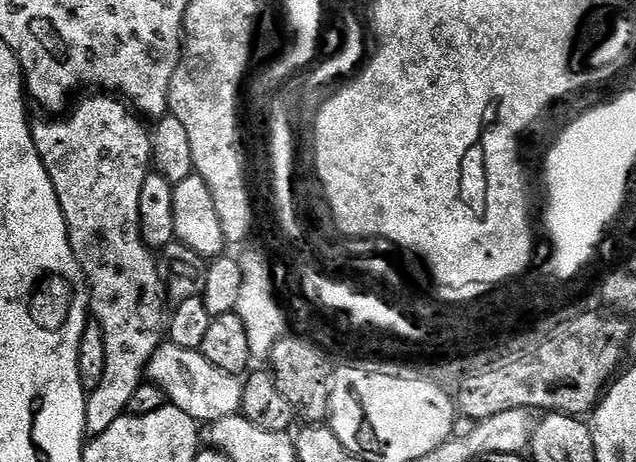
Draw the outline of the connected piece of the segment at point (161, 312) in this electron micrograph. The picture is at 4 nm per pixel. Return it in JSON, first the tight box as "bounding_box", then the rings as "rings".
{"bounding_box":[31,92,170,436],"rings":[[[96,92],[81,98],[84,99],[77,101],[67,116],[52,116],[47,119],[49,122],[33,121],[31,127],[34,148],[38,148],[38,156],[42,156],[42,164],[54,184],[64,213],[70,248],[74,248],[74,256],[88,280],[91,317],[102,328],[106,340],[106,372],[102,375],[102,384],[87,395],[86,431],[95,436],[106,432],[114,420],[124,417],[134,392],[145,382],[154,352],[166,341],[170,299],[165,275],[160,275],[156,267],[157,255],[142,240],[138,212],[142,184],[146,184],[153,169],[149,127],[127,101],[111,93]]]}

